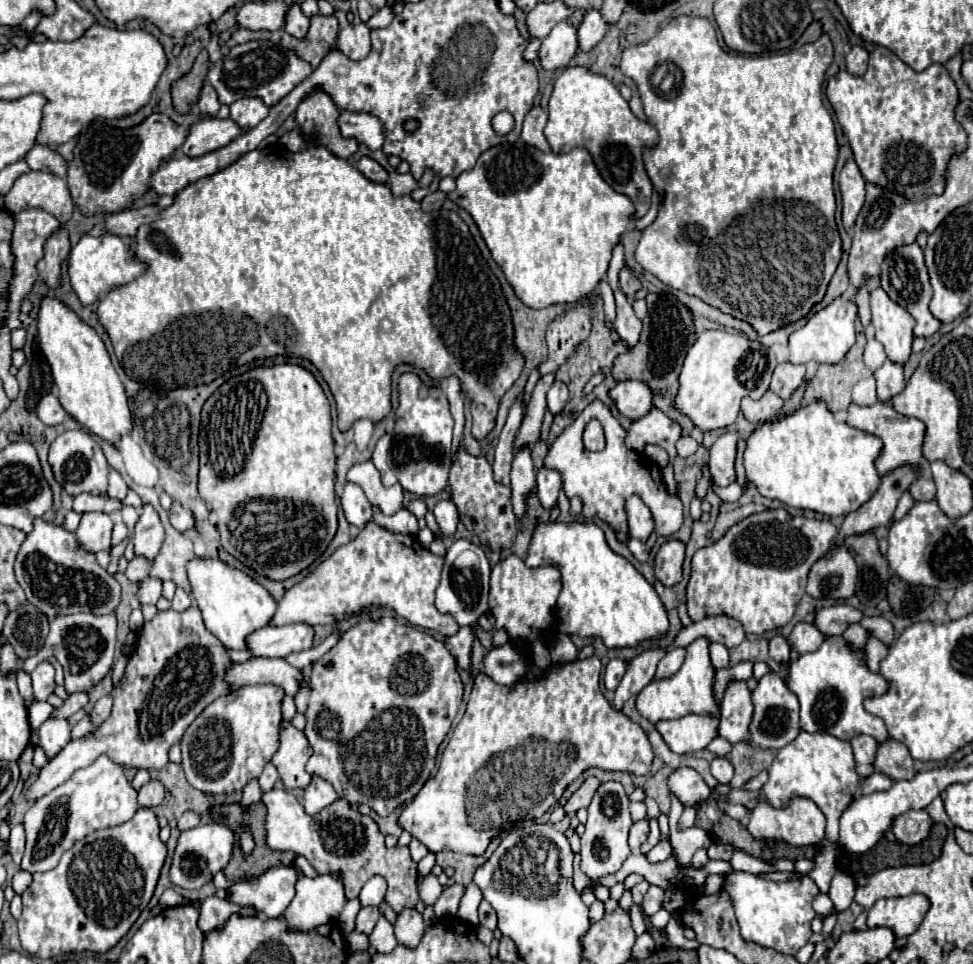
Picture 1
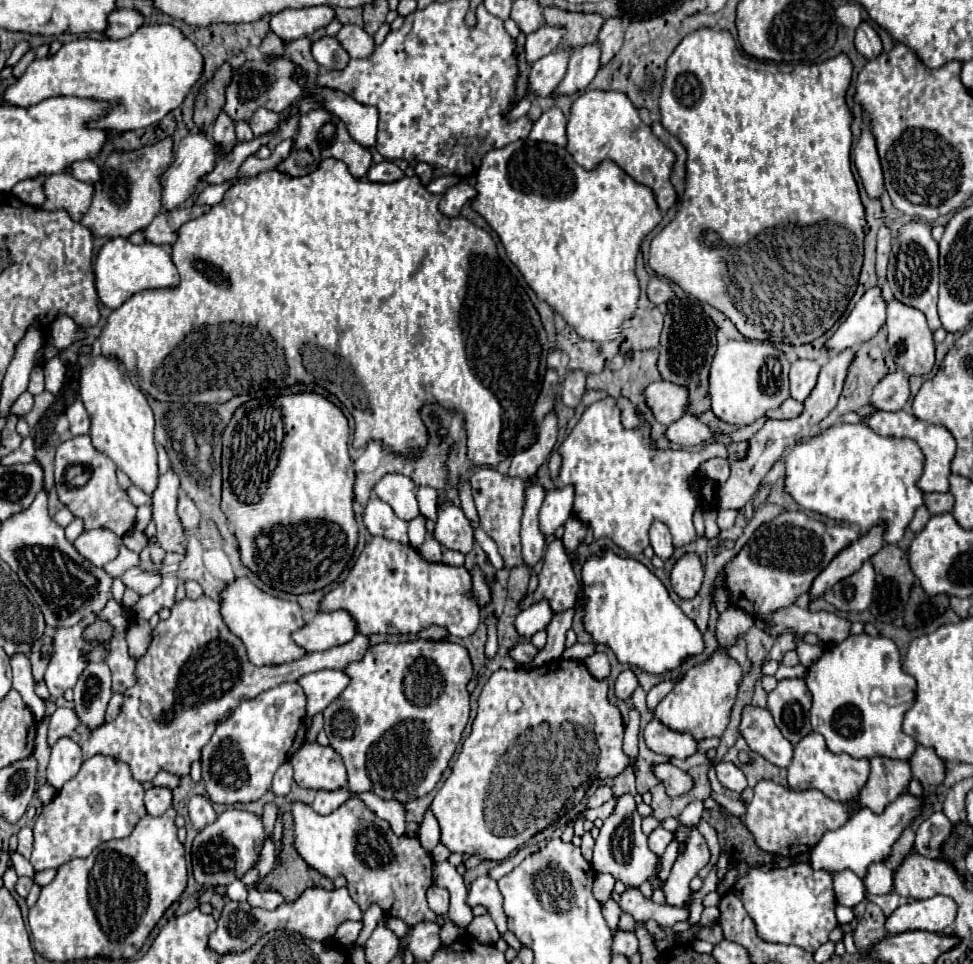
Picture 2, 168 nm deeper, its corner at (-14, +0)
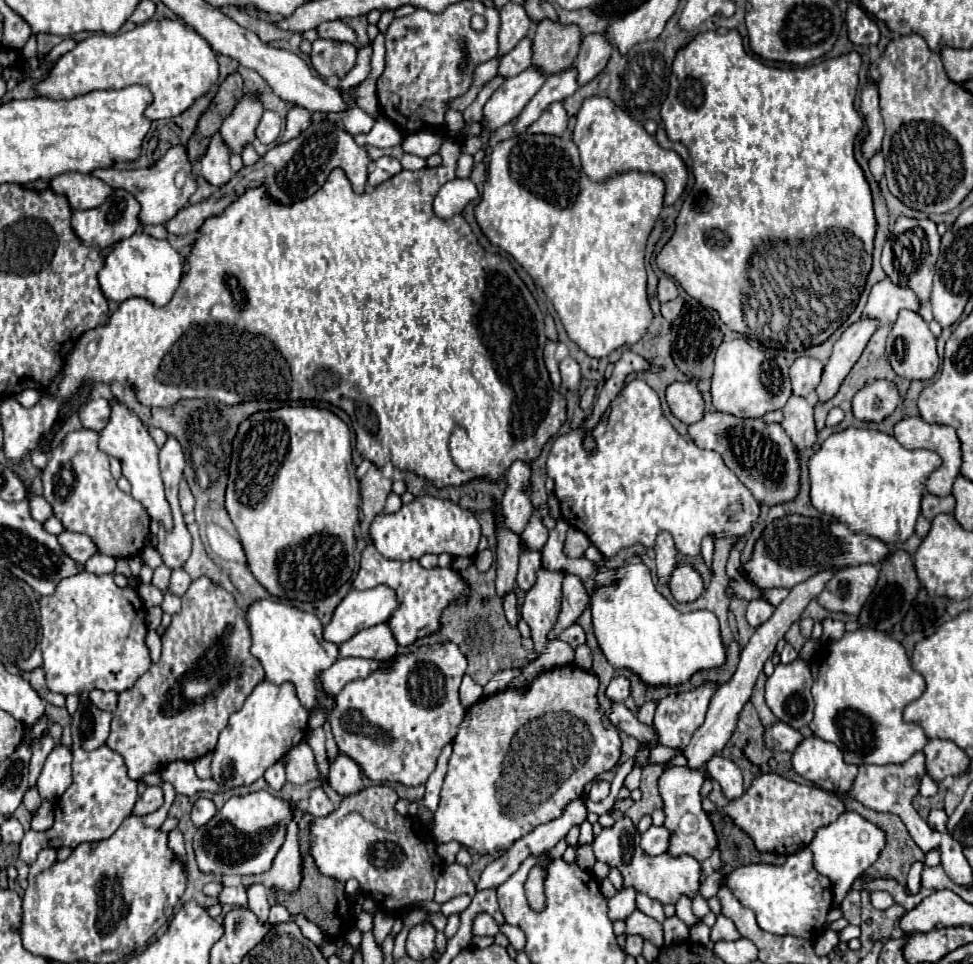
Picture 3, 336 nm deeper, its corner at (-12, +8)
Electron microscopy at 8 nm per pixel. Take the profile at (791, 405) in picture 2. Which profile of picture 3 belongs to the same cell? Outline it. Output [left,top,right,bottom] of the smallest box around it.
[782,396,816,448]

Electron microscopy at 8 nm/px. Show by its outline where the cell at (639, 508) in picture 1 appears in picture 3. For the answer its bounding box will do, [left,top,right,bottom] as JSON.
[654,532,678,582]

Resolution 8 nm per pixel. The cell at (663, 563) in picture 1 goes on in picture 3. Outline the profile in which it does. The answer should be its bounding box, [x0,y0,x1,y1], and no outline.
[668,564,704,604]

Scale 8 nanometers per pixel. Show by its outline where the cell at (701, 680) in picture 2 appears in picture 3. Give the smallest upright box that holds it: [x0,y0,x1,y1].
[654,684,716,750]

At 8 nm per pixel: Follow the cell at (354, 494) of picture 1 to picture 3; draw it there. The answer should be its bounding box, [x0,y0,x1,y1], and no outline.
[370,496,480,560]

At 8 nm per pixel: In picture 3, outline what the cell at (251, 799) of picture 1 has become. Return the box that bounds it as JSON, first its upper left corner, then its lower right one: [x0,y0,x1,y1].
[248,884,270,924]

